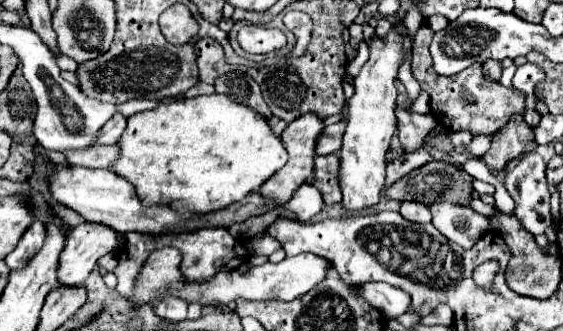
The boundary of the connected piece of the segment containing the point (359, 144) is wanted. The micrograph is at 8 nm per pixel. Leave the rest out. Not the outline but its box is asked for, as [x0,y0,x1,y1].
[339,28,411,210]

